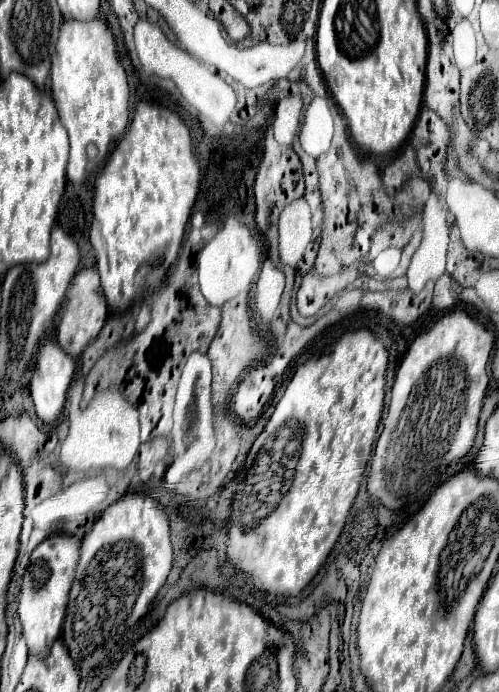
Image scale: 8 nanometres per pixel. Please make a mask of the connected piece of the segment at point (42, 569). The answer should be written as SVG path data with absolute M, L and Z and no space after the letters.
M58 533L44 539L30 555L30 565L24 573L18 601L18 617L22 623L24 639L28 643L28 651L32 655L46 653L46 649L50 649L50 645L60 635L60 627L68 605L68 593L76 573L78 553L80 553L80 537Z

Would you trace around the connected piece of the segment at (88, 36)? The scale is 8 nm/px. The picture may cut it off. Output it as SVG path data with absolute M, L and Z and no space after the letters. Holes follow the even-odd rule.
M100 17L90 21L62 21L56 53L52 55L50 87L58 105L60 121L70 139L70 157L66 167L68 181L84 183L90 173L98 171L108 157L112 143L124 135L128 125L126 73L118 61L114 37ZM90 145L96 147L96 155L88 155Z

